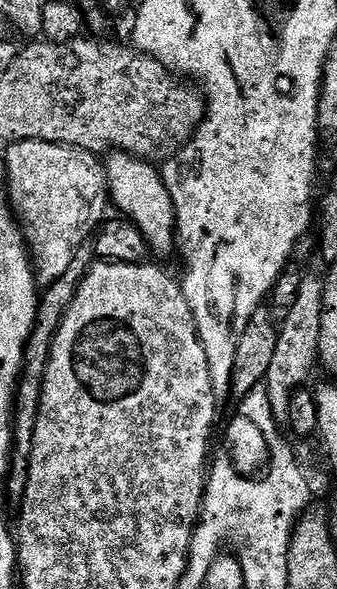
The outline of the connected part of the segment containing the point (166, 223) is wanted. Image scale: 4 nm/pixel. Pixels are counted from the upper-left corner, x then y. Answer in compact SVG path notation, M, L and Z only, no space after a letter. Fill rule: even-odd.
M115 151L105 160L106 185L109 198L119 207L121 214L131 219L146 239L146 246L158 255L175 254L176 228L174 202L162 180L162 172L155 164L136 159L124 151Z

